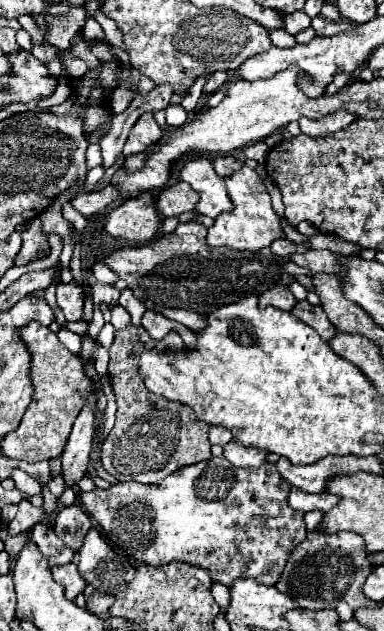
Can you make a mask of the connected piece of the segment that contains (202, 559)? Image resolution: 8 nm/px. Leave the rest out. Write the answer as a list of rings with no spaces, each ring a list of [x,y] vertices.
[[[211,457],[209,461],[199,461],[195,465],[187,465],[187,467],[179,469],[179,471],[171,473],[169,477],[165,477],[157,485],[141,485],[141,483],[135,483],[135,481],[117,483],[117,485],[113,485],[107,491],[95,489],[91,493],[79,493],[79,501],[83,503],[83,509],[91,515],[91,519],[95,519],[107,535],[111,535],[111,533],[115,535],[115,545],[123,547],[123,549],[131,549],[133,551],[133,559],[139,561],[139,563],[145,563],[145,565],[167,565],[171,561],[189,563],[189,565],[195,565],[195,567],[201,567],[205,571],[209,571],[213,583],[221,583],[221,585],[227,585],[227,587],[233,585],[233,581],[249,579],[249,577],[255,577],[263,585],[275,585],[277,579],[283,573],[283,567],[285,567],[285,563],[289,559],[289,553],[293,553],[293,549],[301,541],[305,541],[305,537],[307,537],[307,527],[305,527],[305,521],[303,521],[305,513],[297,513],[287,503],[289,489],[291,489],[291,485],[277,473],[277,467],[273,463],[265,463],[259,469],[239,469],[239,467],[229,465],[229,461],[225,457]]]

